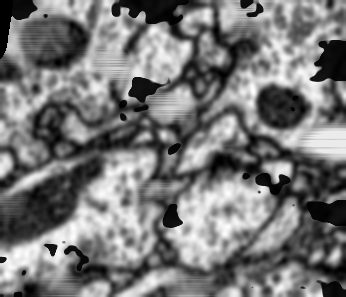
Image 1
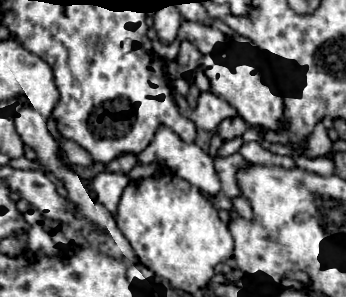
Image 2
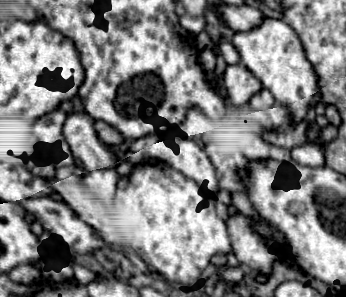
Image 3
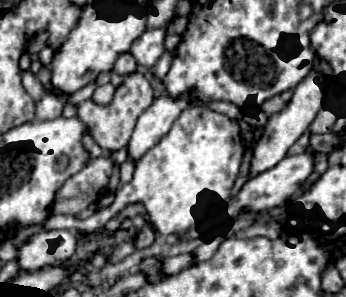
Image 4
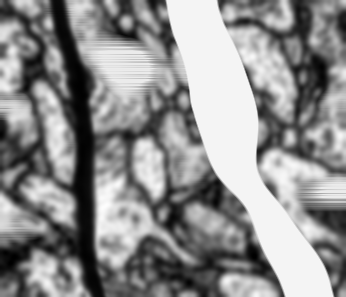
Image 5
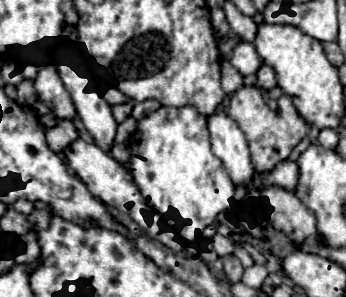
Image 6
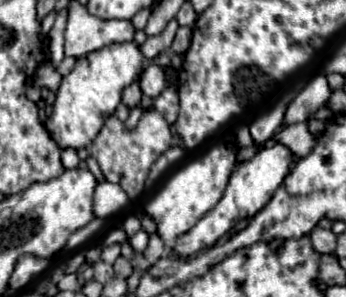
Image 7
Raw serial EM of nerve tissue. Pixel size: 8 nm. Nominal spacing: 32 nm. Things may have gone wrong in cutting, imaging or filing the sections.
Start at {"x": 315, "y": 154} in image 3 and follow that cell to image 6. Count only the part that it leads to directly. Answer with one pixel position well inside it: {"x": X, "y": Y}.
{"x": 328, "y": 138}

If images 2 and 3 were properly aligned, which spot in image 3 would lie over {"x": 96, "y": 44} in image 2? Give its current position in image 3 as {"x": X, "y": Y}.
{"x": 123, "y": 22}

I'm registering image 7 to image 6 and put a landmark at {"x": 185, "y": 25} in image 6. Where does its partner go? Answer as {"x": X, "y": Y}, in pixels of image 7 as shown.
{"x": 216, "y": 51}

